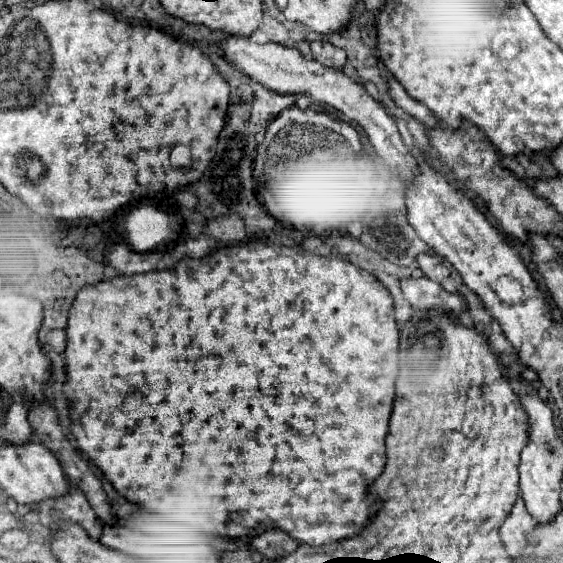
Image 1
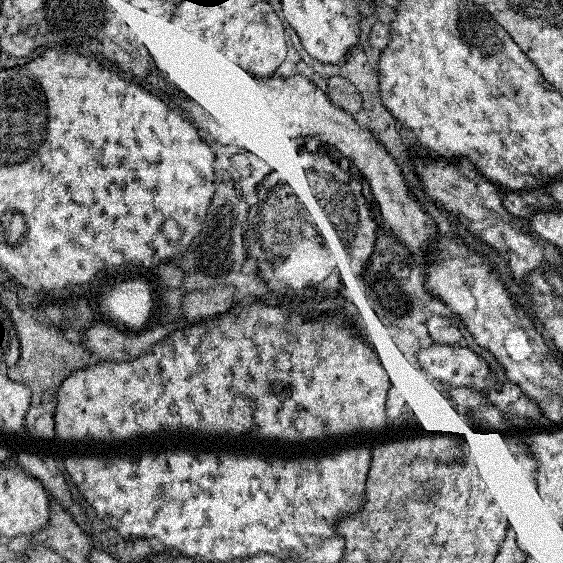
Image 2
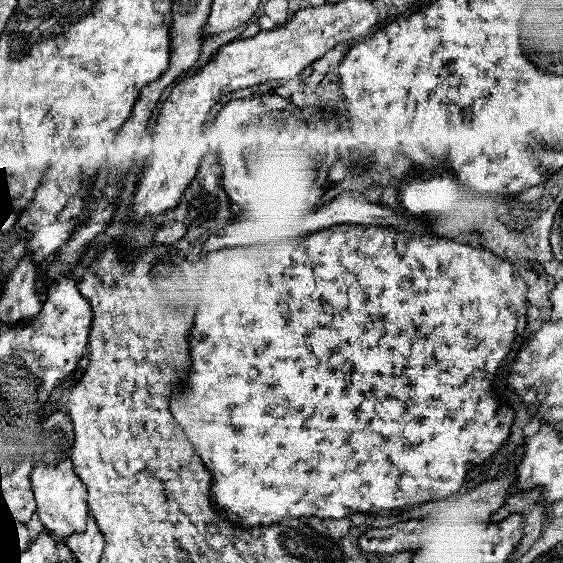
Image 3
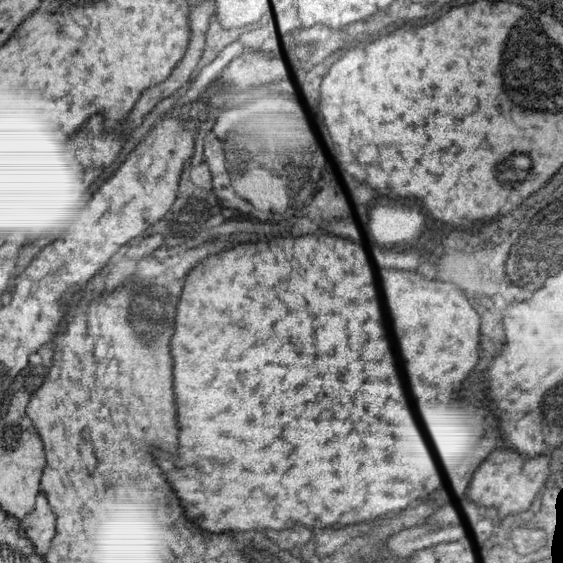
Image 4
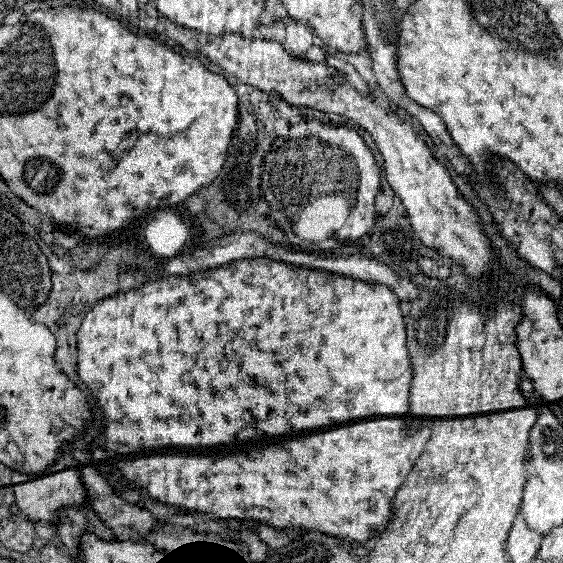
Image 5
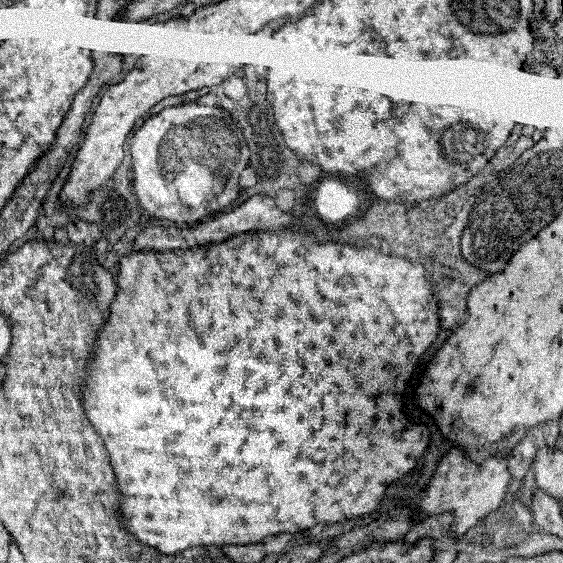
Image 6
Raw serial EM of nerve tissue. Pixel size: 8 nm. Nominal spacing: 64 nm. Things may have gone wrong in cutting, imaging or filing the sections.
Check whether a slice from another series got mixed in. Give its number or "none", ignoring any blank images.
none

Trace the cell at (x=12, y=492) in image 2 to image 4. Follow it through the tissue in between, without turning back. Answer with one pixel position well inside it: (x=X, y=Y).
(x=503, y=483)

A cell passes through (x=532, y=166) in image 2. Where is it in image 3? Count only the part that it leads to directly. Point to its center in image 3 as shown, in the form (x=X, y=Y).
(x=89, y=33)

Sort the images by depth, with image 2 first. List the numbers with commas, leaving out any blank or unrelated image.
2, 1, 4, 5, 3, 6

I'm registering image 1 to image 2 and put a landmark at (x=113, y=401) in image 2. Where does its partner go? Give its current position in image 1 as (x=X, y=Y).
(x=121, y=313)

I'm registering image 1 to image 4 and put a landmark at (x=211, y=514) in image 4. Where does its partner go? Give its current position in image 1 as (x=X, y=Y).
(x=354, y=528)

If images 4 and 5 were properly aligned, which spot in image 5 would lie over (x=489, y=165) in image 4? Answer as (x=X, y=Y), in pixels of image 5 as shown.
(x=60, y=170)

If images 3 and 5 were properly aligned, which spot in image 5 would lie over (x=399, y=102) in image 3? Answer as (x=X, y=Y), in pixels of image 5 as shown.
(x=182, y=137)

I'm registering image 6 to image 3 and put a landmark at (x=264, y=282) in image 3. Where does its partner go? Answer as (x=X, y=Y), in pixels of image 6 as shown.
(x=181, y=287)

